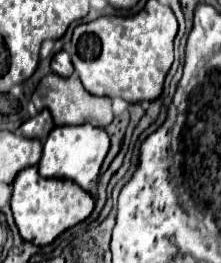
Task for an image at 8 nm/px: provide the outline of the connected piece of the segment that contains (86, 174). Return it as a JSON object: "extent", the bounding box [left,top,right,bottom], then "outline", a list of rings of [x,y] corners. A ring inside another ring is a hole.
{"extent":[38,125,110,197],"outline":[[[74,125],[74,127],[54,127],[48,139],[44,141],[44,153],[38,163],[38,173],[46,179],[68,179],[76,185],[82,185],[86,193],[94,197],[94,183],[98,181],[102,161],[110,149],[110,137],[104,129],[94,125]]]}

